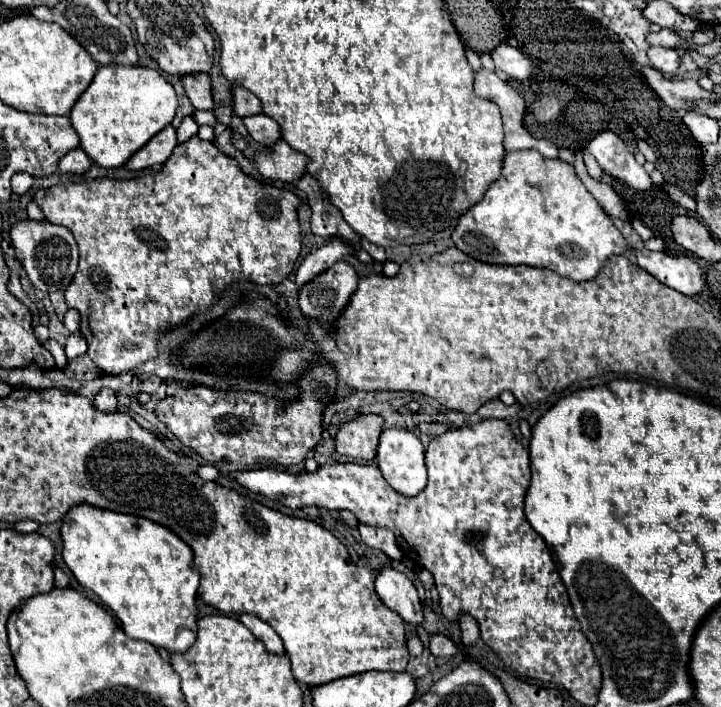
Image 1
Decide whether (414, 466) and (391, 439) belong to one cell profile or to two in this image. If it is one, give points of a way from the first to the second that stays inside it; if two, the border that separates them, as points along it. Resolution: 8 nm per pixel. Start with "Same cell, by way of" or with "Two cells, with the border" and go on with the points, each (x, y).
Same cell, by way of (406, 441)

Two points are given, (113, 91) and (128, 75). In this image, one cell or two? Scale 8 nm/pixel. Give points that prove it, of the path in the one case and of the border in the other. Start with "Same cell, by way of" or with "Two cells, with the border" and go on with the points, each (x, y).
Same cell, by way of (116, 90)

